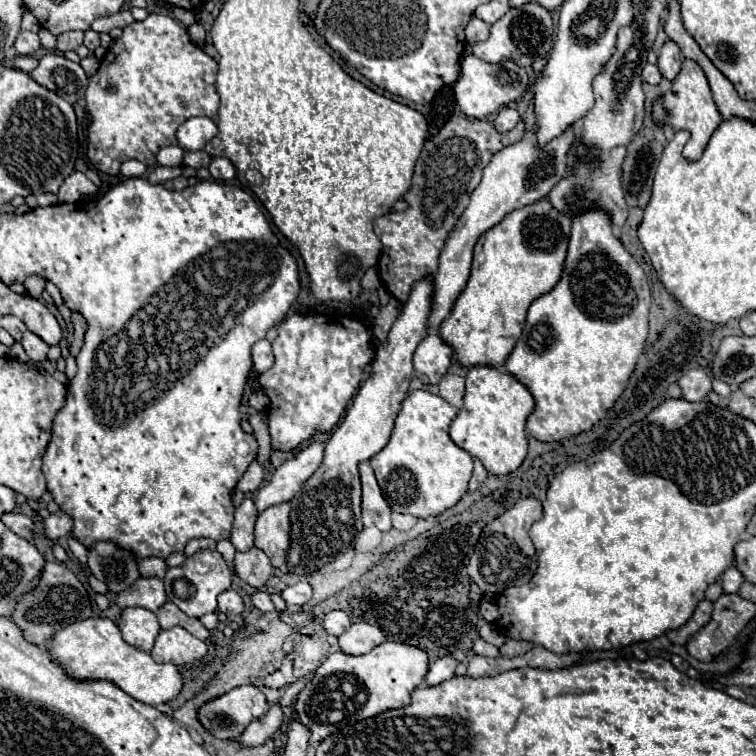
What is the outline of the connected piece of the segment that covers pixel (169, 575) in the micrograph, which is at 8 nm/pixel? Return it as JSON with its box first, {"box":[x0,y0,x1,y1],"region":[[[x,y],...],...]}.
{"box":[164,550,232,618],"region":[[[200,550],[200,552],[192,554],[190,558],[186,558],[186,562],[182,566],[170,568],[166,572],[166,576],[164,576],[164,584],[166,584],[168,600],[172,600],[188,616],[200,618],[200,616],[204,616],[208,612],[214,612],[218,608],[216,596],[230,588],[232,572],[226,566],[220,552],[216,552],[216,550]]]}

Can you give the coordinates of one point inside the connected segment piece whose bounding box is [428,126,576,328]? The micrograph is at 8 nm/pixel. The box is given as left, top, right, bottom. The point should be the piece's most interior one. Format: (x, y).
(522, 173)

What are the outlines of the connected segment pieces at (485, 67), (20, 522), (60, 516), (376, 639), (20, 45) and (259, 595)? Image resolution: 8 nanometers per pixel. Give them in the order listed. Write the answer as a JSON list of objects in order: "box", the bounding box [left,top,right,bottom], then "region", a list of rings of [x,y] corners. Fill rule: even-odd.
[{"box":[454,52,528,118],"region":[[[464,52],[460,60],[460,78],[454,84],[454,96],[458,106],[468,118],[484,118],[488,114],[498,112],[502,106],[518,100],[528,90],[528,74],[524,68],[516,66],[512,60],[504,60],[500,64],[488,64],[470,52]]]},{"box":[2,512,34,540],"region":[[[10,512],[10,514],[4,514],[2,516],[2,522],[12,530],[16,532],[18,536],[26,538],[26,540],[32,540],[34,536],[34,524],[32,524],[32,518],[28,518],[26,514],[18,514],[18,512]]]},{"box":[44,512,72,540],"region":[[[54,512],[50,514],[50,518],[44,520],[44,528],[46,528],[46,536],[56,540],[56,538],[62,538],[62,536],[68,536],[72,532],[72,518],[66,514],[66,512]]]},{"box":[338,622,386,656],"region":[[[356,622],[342,636],[338,636],[342,652],[350,654],[350,656],[366,654],[372,648],[376,648],[378,644],[382,644],[384,640],[386,640],[384,632],[376,626],[366,624],[366,622]]]},{"box":[14,30,40,56],"region":[[[22,30],[22,32],[18,34],[18,38],[16,38],[14,48],[16,48],[16,52],[22,54],[22,56],[32,56],[32,54],[36,54],[36,52],[40,50],[40,38],[38,38],[38,34],[34,34],[34,32]]]},{"box":[250,592,274,612],"region":[[[254,592],[250,598],[252,598],[252,604],[258,610],[262,610],[262,612],[272,612],[274,610],[274,602],[272,602],[268,592]]]}]

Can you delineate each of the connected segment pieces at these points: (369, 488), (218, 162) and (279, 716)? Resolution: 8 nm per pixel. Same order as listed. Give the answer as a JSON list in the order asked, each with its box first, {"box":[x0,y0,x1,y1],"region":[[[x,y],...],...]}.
[{"box":[360,462,390,530],"region":[[[368,462],[360,466],[360,482],[362,482],[362,522],[364,526],[376,526],[378,530],[390,530],[390,508],[382,498],[378,482]]]},{"box":[210,158,236,182],"region":[[[214,158],[210,164],[210,174],[216,182],[228,182],[234,180],[236,168],[232,166],[232,162],[228,162],[228,158]]]},{"box":[238,704,284,746],"region":[[[272,704],[264,718],[252,722],[244,734],[238,738],[244,746],[260,746],[266,740],[270,740],[284,722],[284,708],[280,704]]]}]

